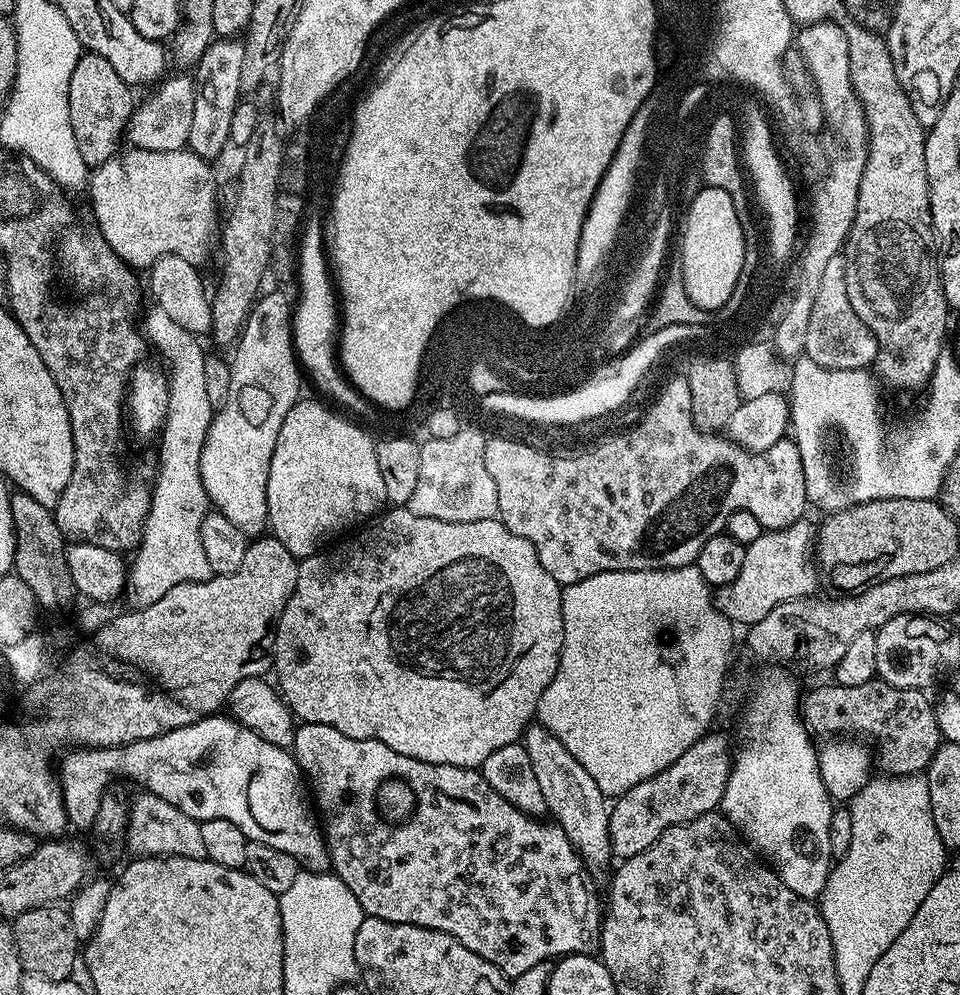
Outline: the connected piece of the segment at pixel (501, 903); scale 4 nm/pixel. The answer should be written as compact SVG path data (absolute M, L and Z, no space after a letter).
M301 723L296 730L296 737L290 749L296 758L300 771L304 773L307 783L310 785L311 795L314 797L315 807L318 809L319 819L322 821L322 831L325 840L328 841L328 859L330 861L331 871L338 878L342 878L342 882L346 882L346 886L350 886L350 894L354 894L354 898L358 898L358 906L362 906L365 916L373 916L374 918L382 918L386 922L394 922L395 924L413 924L414 926L422 926L423 928L433 928L439 932L450 934L458 942L462 942L462 946L466 946L470 950L474 950L474 954L478 954L482 958L486 958L486 962L490 962L499 972L504 973L509 978L515 978L526 974L526 970L530 970L534 966L545 962L555 961L557 958L571 956L573 954L588 954L593 951L594 945L597 943L600 926L602 923L602 900L596 897L596 892L592 889L592 880L589 869L586 867L580 855L576 852L576 847L570 842L570 838L566 838L566 834L555 822L547 822L543 819L527 816L522 810L518 810L518 806L514 806L510 802L506 802L506 798L502 798L502 794L498 794L498 790L494 790L494 786L490 786L490 782L486 782L486 778L480 775L475 768L459 768L458 766L450 766L449 764L431 764L430 762L422 762L418 758L406 758L406 754L398 754L398 750L390 750L390 746L386 746L377 740L363 740L362 738L350 738L350 734L342 734L342 730L338 730L334 726L322 726L321 724L305 724Z

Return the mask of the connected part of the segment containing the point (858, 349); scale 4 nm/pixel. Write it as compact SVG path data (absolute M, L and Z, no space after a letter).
M843 255L830 258L826 266L826 275L822 277L815 290L811 297L811 307L807 309L808 323L803 329L806 334L803 355L818 362L818 366L830 370L871 369L876 363L876 339L866 322L862 322L858 314L854 314L854 306L850 306L850 294L846 292L846 266Z

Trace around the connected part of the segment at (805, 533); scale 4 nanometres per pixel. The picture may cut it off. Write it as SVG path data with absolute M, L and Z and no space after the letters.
M807 519L794 521L788 528L773 532L765 530L758 539L746 547L746 559L738 578L726 586L715 589L716 609L731 620L733 625L751 626L762 622L774 606L797 600L803 596L816 596L818 569L814 563L814 545L817 529L807 524Z

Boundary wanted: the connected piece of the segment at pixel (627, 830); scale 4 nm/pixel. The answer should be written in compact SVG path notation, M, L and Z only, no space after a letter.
M715 732L694 742L694 746L690 746L690 750L686 750L678 762L654 774L654 778L646 778L646 782L638 782L638 786L615 797L608 814L613 857L629 860L634 854L642 854L642 850L670 830L670 826L678 826L719 809L726 782L730 778L734 752L731 747L728 749L727 738Z

